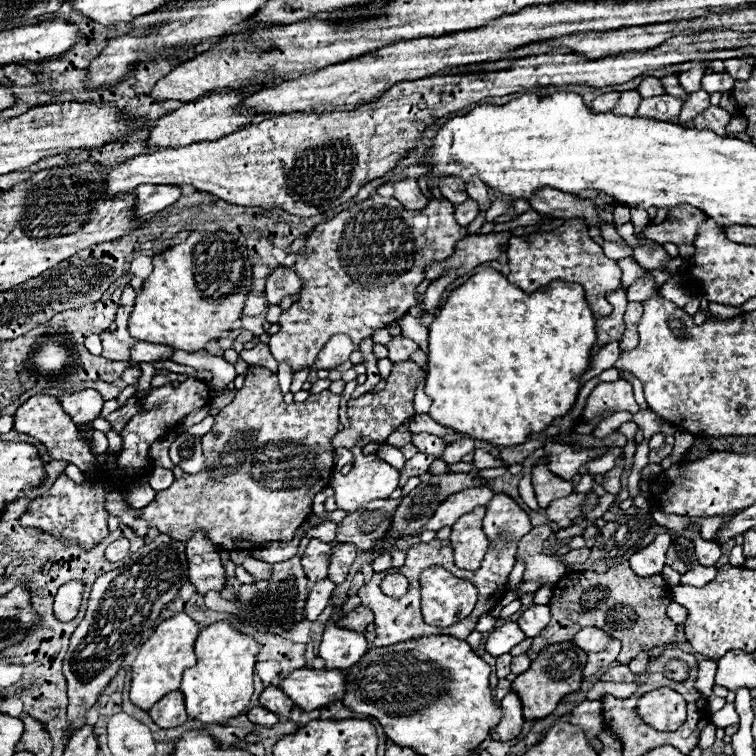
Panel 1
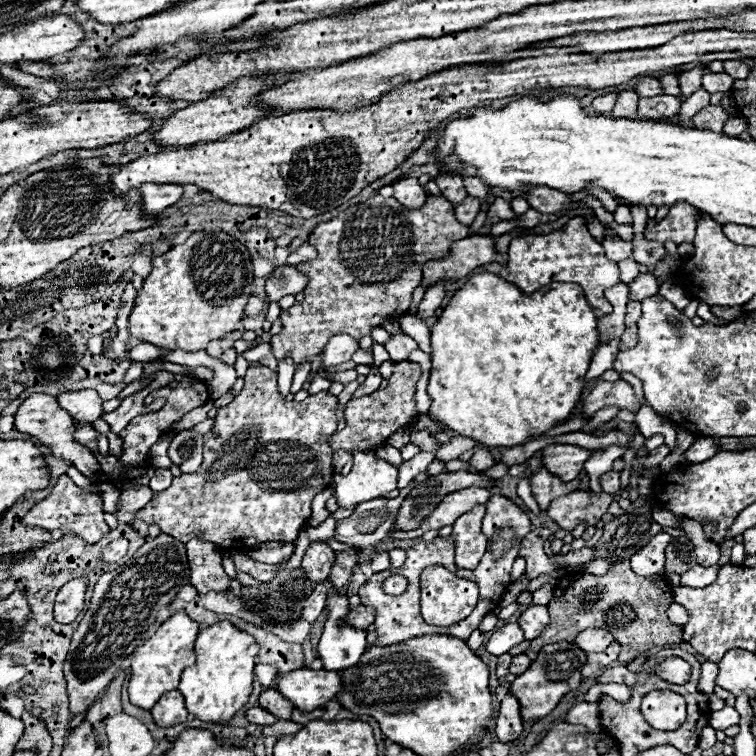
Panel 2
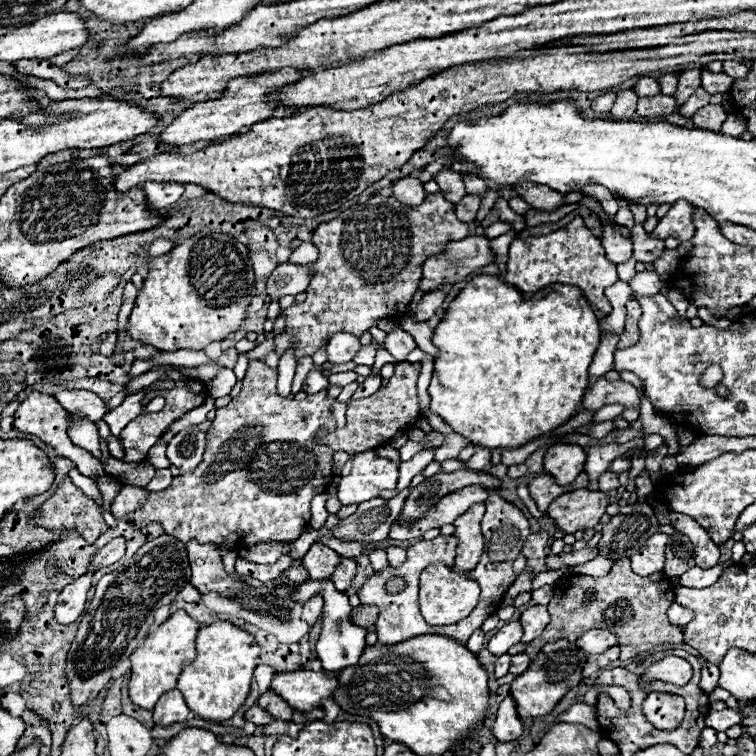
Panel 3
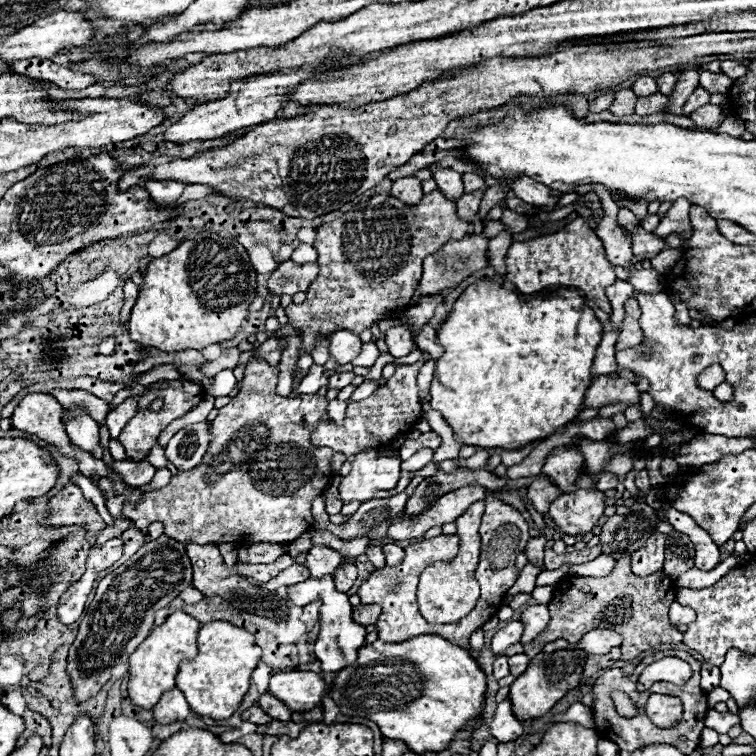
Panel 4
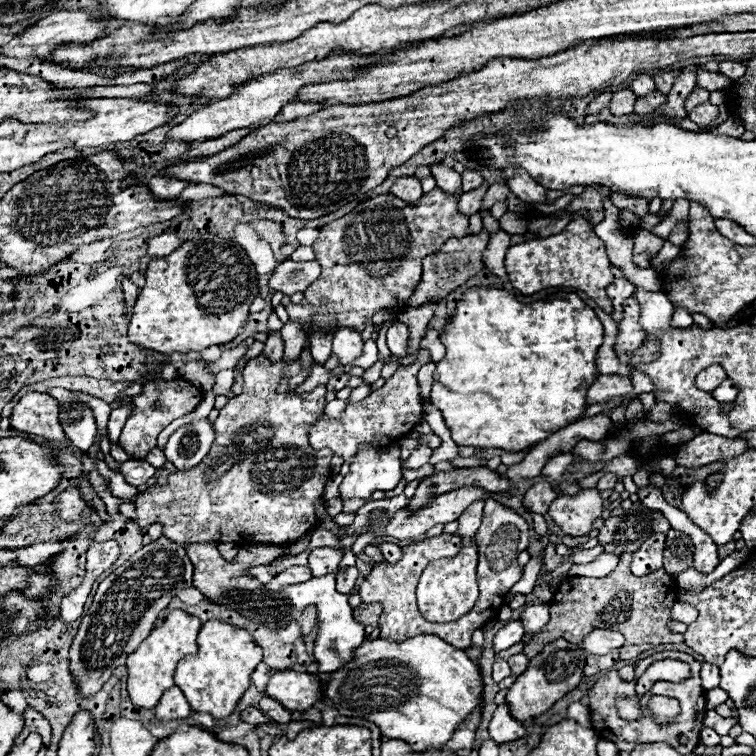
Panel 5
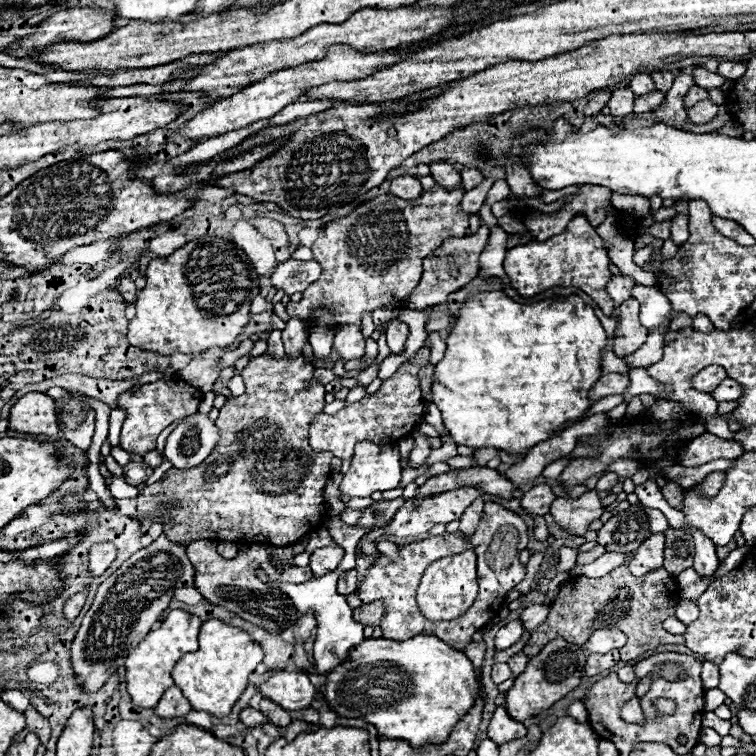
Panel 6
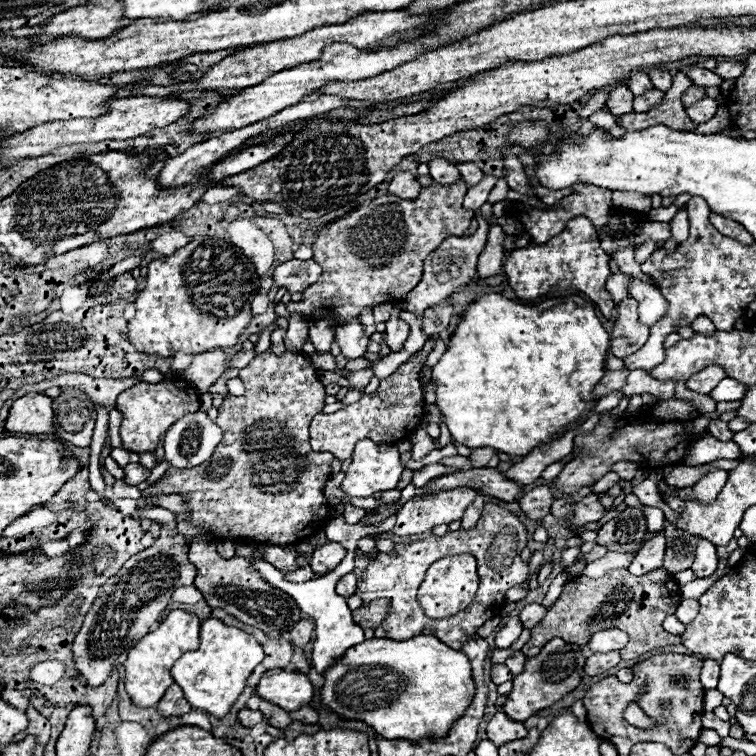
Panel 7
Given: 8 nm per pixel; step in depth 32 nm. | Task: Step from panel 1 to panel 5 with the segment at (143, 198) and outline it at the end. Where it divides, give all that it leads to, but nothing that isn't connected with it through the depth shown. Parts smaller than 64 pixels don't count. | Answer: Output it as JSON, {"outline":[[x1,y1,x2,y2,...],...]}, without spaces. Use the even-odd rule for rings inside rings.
{"outline":[[150,178,148,182,148,188,150,192,154,194,154,198,162,198,162,200,174,200,174,198,180,198,182,190,186,188,188,184,180,182,180,180,164,180,164,178]]}

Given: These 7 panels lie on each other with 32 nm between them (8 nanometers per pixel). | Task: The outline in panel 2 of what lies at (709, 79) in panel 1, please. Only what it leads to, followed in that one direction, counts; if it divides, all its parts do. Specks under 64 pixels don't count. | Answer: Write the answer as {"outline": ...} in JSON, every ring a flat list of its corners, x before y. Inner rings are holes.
{"outline":[[706,72,702,78,702,88,710,94,714,92,728,92,734,84,734,78,730,78,726,72,714,74,714,72]]}

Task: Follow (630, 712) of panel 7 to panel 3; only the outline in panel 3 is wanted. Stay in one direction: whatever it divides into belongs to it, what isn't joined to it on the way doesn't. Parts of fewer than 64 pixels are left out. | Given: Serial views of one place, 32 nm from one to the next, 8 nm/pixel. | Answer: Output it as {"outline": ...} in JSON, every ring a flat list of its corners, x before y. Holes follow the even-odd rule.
{"outline":[[606,686,606,692,614,698,614,702,616,702,622,710,628,710,628,708,630,708,630,695,622,686]]}

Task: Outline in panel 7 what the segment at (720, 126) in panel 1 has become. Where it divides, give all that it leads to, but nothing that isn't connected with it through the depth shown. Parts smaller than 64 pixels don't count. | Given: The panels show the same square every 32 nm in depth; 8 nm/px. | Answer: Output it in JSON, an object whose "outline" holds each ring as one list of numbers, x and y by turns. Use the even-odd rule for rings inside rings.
{"outline":[[704,98,696,104,692,104,690,108,686,108,690,120,696,122,696,124,702,124,702,122,708,122,710,118,714,118,716,110,718,110,718,104,712,98]]}

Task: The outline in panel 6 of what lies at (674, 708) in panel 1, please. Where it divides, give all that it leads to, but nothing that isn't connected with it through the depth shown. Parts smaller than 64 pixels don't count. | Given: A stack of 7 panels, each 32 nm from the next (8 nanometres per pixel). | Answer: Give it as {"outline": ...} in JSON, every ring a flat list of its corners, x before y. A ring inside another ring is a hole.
{"outline":[[656,698,654,700,654,708,660,716,670,716,676,712,676,702,668,700,668,698]]}

